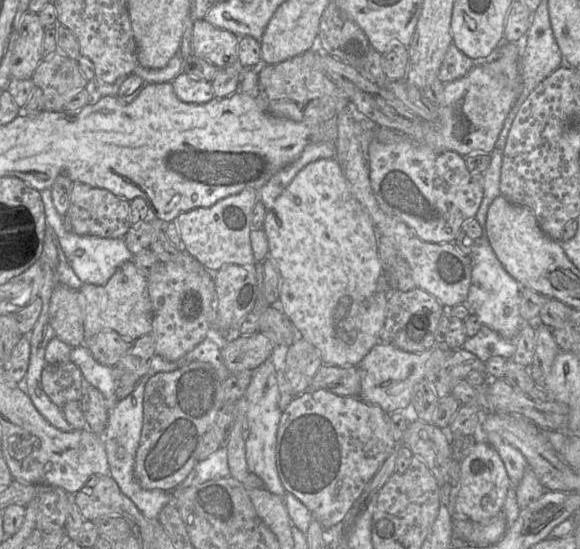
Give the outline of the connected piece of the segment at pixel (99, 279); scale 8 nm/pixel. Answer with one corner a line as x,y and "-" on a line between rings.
44,189
40,191
40,194
48,227
52,230
68,263
81,282
103,286
114,275
118,267
125,262
133,261
133,254
127,248
124,238
99,238
78,235
74,231
67,232
63,227
63,217
57,213
54,207
51,189

